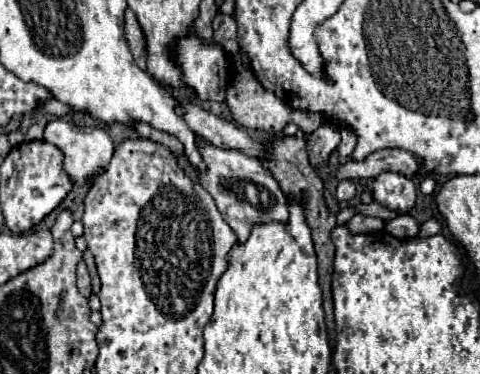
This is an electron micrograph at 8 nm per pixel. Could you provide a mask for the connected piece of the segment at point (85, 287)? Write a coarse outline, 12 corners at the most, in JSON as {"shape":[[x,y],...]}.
{"shape":[[85,261],[77,265],[77,287],[83,297],[91,295]]}

